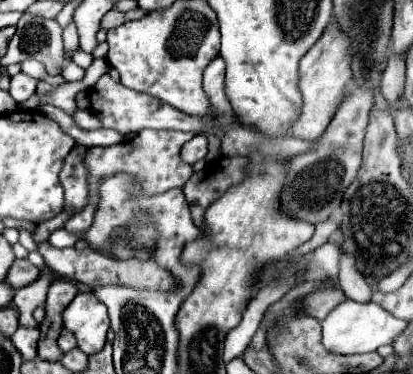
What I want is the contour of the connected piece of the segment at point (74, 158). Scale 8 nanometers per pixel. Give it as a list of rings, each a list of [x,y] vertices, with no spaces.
[[[75,145],[71,153],[65,159],[65,165],[59,173],[61,185],[65,187],[65,205],[63,211],[69,215],[81,213],[81,209],[87,207],[89,203],[89,189],[87,189],[87,167],[83,163],[83,157],[89,147],[85,145]]]

